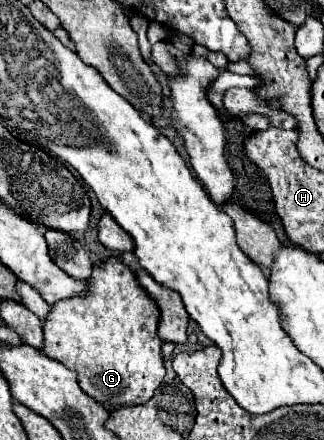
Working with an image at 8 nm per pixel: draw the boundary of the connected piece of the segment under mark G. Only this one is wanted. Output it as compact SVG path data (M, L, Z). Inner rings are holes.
M109 258L101 266L95 266L89 278L89 294L85 298L67 298L51 308L49 316L43 320L43 354L69 370L75 370L81 390L107 408L145 404L165 378L157 322L157 304L141 290L135 274L119 258Z

